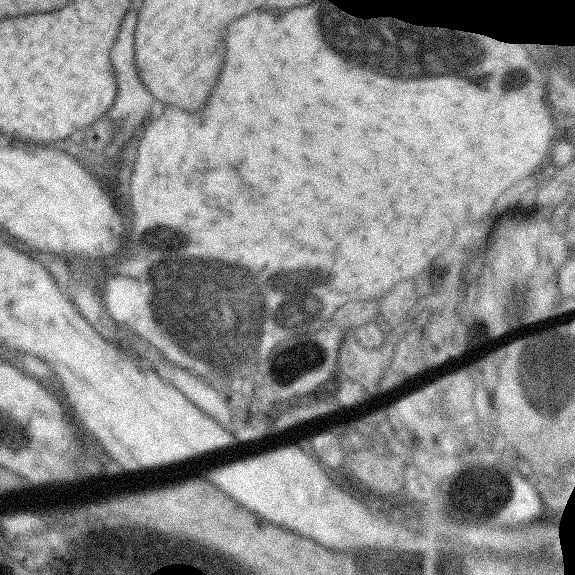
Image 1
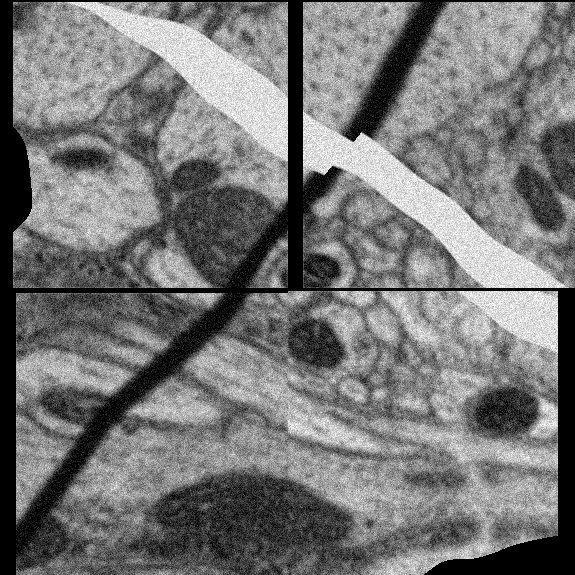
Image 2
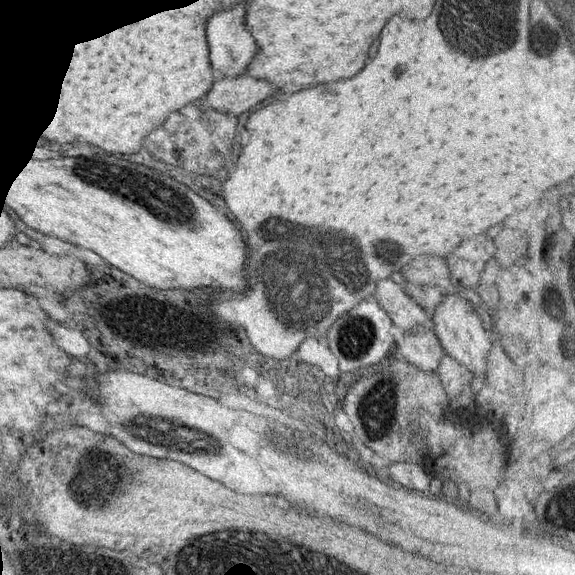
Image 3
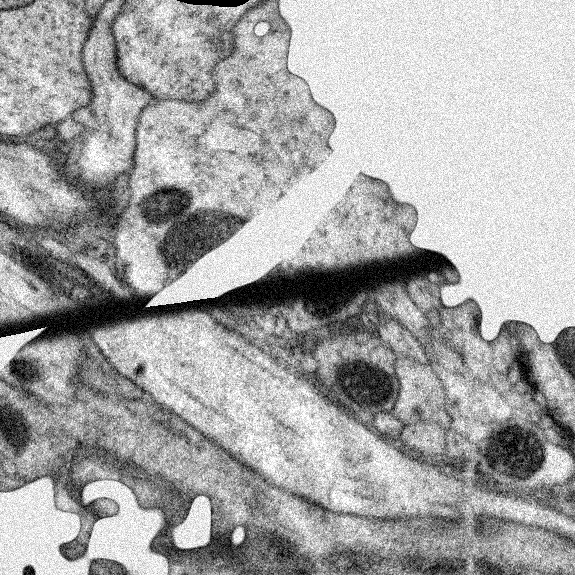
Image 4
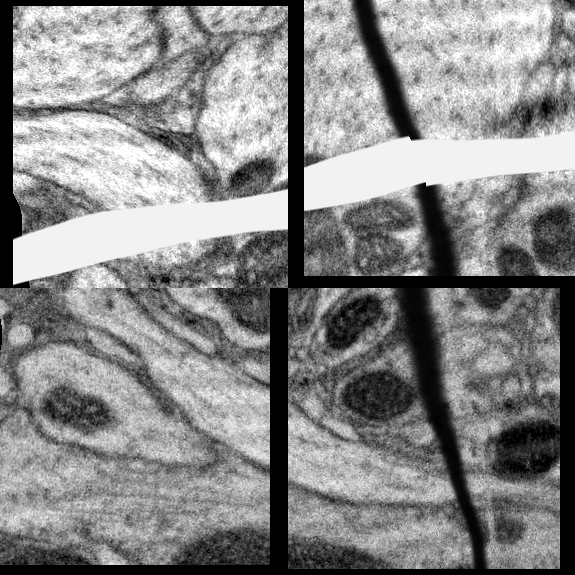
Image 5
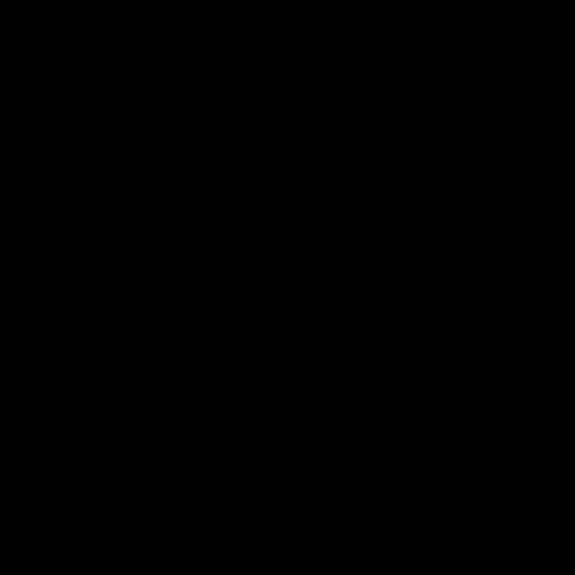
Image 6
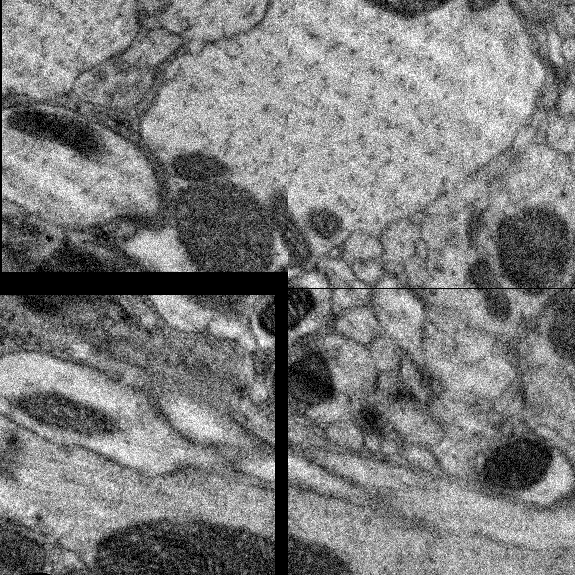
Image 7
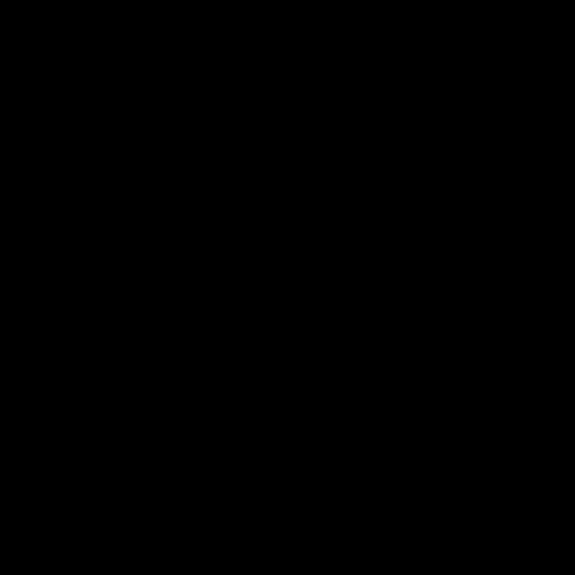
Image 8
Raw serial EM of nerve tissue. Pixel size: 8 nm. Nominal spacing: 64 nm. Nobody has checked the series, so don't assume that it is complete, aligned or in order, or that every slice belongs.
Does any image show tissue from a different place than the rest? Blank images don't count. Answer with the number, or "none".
none

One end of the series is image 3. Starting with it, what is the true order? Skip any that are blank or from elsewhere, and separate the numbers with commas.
3, 7, 2, 5, 1, 4

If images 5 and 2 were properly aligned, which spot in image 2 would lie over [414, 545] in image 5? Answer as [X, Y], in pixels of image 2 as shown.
[354, 498]

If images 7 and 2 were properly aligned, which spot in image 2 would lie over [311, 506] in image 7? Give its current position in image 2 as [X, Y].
[323, 458]

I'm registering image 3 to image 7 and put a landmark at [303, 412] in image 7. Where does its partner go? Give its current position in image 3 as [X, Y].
[378, 451]

